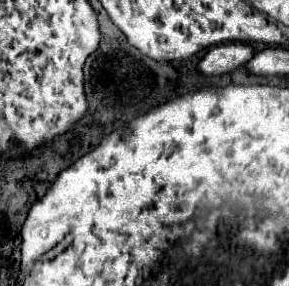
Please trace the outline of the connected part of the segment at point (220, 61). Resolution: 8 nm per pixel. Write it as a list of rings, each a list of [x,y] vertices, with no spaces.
[[[225,43],[219,47],[211,47],[199,63],[199,71],[203,75],[227,75],[247,63],[253,57],[253,47],[243,43]]]

